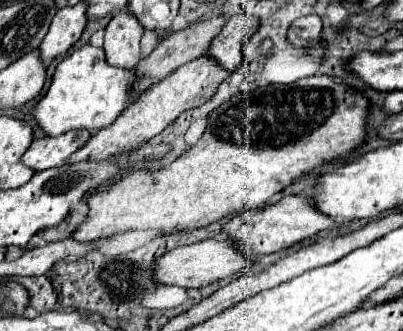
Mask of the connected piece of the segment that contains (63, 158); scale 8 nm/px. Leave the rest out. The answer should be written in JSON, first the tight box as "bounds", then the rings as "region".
{"bounds":[21,130,91,172],"region":[[[71,130],[69,134],[61,134],[61,136],[37,138],[21,160],[25,162],[25,166],[33,168],[35,172],[53,168],[53,166],[61,166],[67,162],[67,158],[75,150],[85,146],[89,138],[91,138],[91,132],[87,130]]]}

